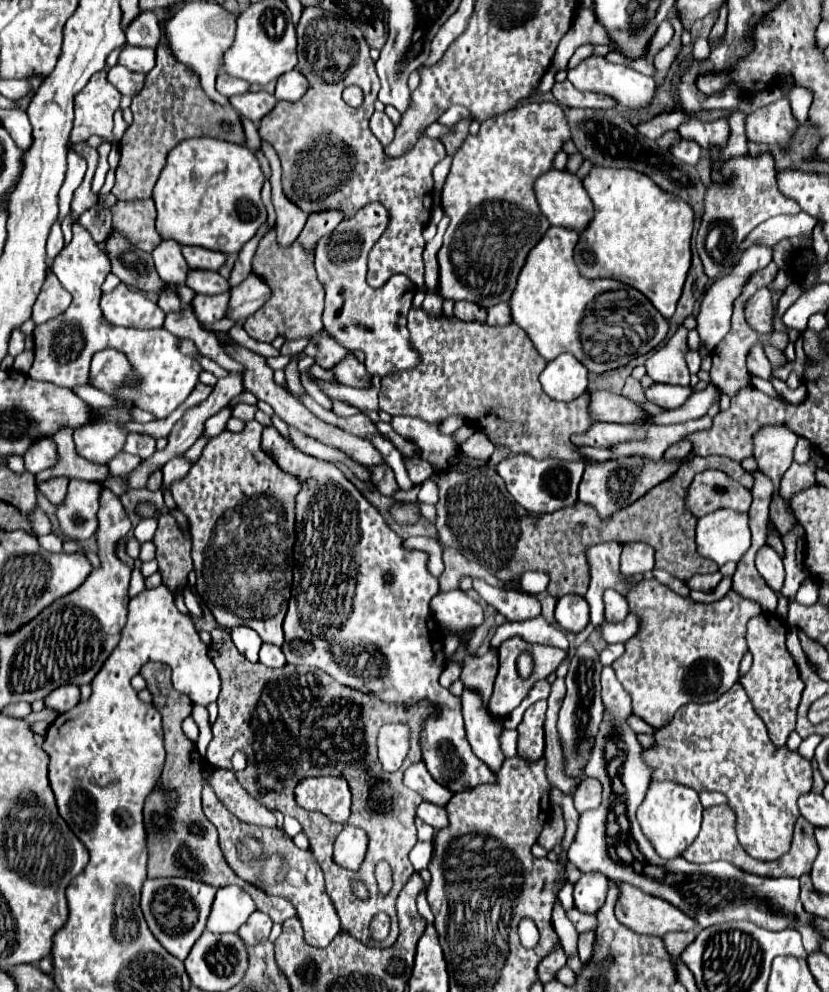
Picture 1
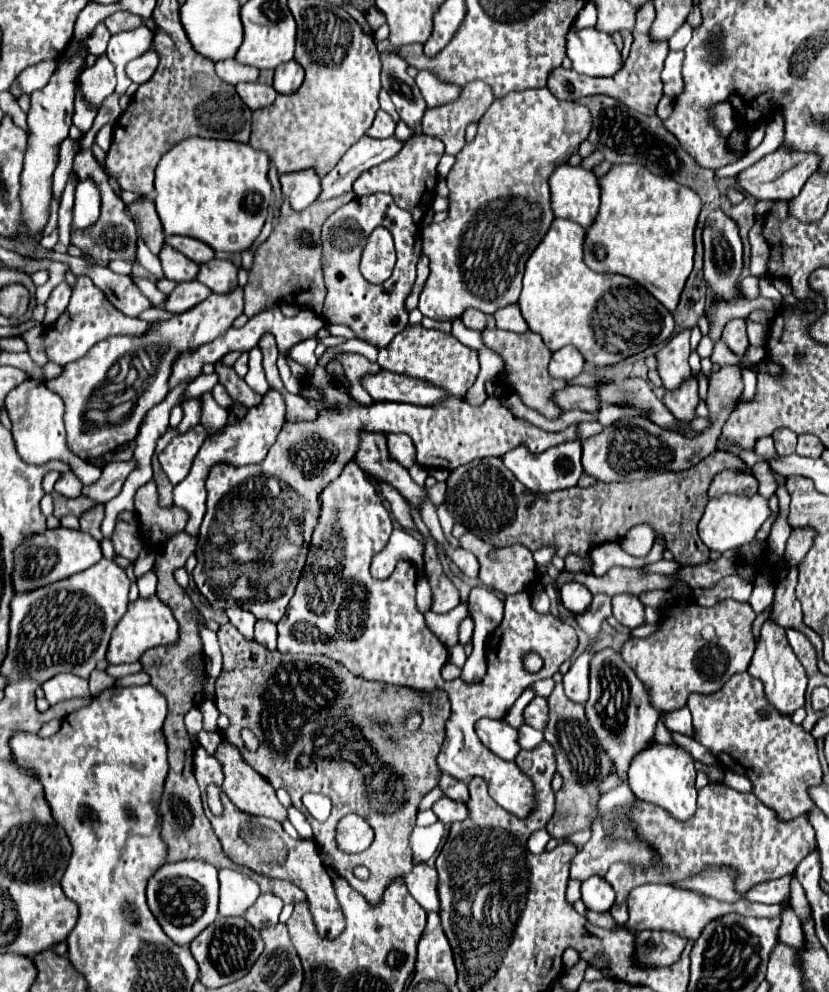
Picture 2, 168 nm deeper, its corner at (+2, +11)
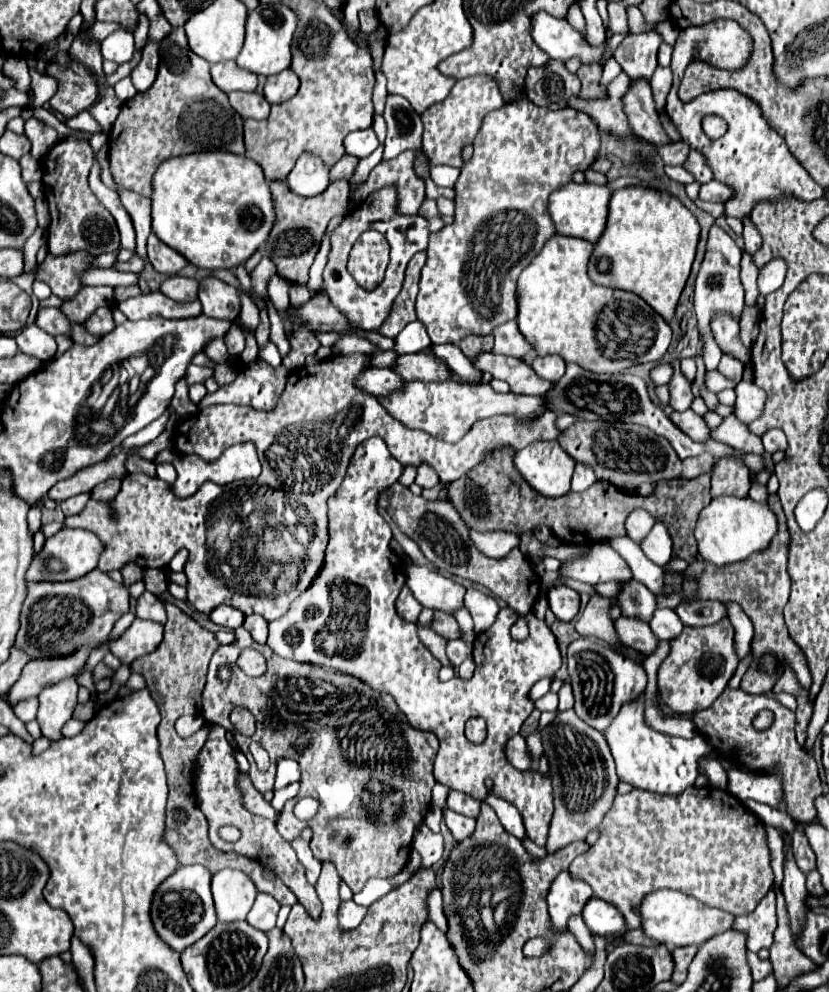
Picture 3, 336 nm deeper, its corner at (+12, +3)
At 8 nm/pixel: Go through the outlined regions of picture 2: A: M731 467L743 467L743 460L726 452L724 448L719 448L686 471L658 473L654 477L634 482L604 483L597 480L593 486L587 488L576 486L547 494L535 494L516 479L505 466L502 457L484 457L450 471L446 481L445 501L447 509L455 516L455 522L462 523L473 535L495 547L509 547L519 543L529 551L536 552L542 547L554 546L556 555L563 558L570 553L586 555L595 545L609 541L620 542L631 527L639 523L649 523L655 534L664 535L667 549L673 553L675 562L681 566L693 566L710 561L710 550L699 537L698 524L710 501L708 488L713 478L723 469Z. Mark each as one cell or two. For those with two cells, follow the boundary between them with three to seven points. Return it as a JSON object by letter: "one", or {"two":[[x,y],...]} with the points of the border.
{"A":"one"}

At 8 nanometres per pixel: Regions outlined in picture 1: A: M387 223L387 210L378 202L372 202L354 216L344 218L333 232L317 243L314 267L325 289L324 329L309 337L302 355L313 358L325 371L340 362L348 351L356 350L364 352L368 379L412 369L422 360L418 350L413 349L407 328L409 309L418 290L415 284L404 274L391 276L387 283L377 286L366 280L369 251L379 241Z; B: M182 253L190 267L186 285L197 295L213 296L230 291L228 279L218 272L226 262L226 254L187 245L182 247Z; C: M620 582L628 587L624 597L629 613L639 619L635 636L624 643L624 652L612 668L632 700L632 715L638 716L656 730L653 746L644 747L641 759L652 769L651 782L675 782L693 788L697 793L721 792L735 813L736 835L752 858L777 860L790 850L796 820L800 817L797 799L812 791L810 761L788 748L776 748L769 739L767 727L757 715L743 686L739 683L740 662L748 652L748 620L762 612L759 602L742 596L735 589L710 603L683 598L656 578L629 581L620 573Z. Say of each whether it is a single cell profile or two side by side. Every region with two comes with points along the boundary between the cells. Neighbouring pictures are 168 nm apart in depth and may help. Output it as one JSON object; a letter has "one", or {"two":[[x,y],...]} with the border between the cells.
{"A":{"two":[[324,328],[336,339],[348,350]]},"B":{"two":[[190,269],[202,268],[217,271]]},"C":{"two":[[738,681],[712,701],[685,703],[667,724],[662,725],[656,730]]}}

